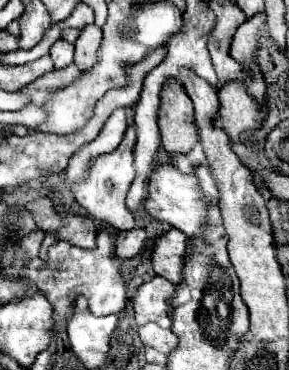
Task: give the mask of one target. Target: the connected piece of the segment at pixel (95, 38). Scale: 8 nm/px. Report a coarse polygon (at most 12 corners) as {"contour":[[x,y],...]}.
{"contour":[[86,26],[74,43],[74,64],[86,72],[96,62],[102,30]]}

